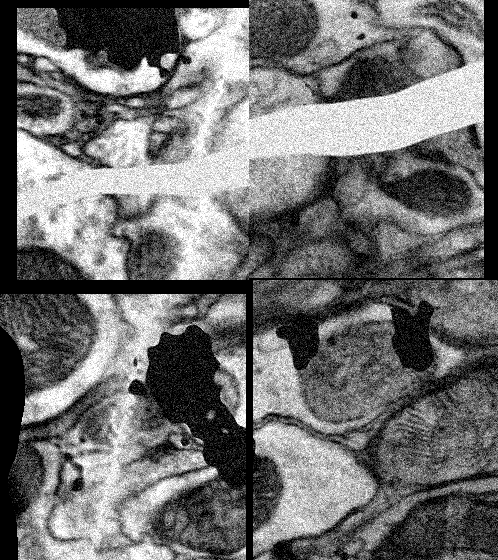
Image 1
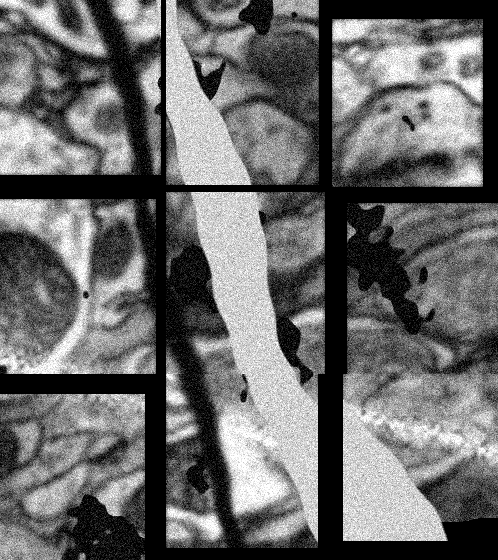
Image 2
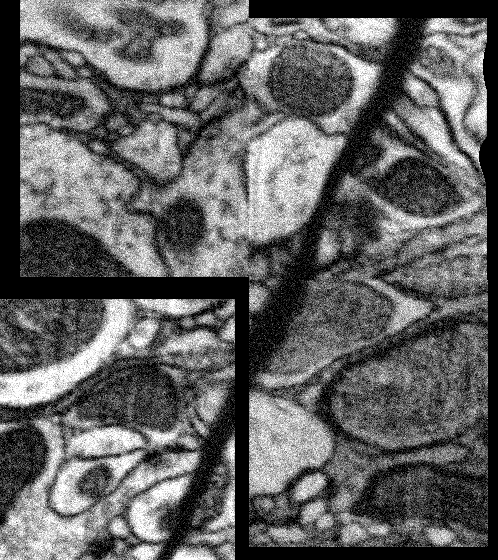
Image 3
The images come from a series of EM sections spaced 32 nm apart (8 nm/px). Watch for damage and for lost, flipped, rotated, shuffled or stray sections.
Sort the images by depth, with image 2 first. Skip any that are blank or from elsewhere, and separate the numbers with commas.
2, 1, 3

